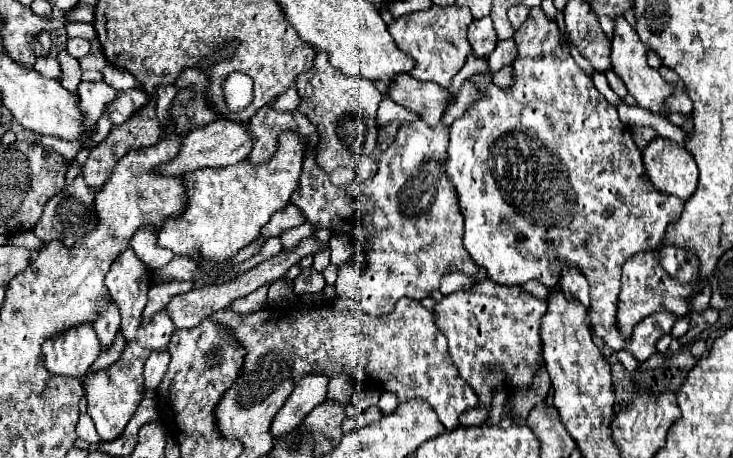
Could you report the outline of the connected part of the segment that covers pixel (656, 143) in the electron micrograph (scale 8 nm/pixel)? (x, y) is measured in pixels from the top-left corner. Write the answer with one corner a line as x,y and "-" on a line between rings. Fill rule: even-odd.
657,136
643,150
643,164
653,186
661,192
687,200
699,180
695,160
685,146

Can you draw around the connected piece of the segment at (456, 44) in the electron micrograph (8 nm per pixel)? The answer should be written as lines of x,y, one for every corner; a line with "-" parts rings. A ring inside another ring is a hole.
431,6
421,12
411,12
399,16
389,24
389,32
399,50
409,54
415,60
415,68
411,76
417,80
433,80
441,86
449,86
451,78
461,70
465,58
471,54
471,46
467,42
467,26
473,16
467,6

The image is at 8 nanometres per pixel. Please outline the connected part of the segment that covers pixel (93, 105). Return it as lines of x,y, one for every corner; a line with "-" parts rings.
81,82
79,88
79,98
81,98
81,110
85,114
85,124
97,122
107,106
107,102
113,102
119,90
109,86
107,82

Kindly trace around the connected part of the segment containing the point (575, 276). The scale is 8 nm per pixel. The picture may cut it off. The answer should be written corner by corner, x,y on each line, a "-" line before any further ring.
567,264
567,266
563,266
561,274
563,274
563,278
561,278
559,286
563,286
563,292
567,294
567,298
575,298
587,308
589,306
589,284
587,284
585,276
581,274
581,270

